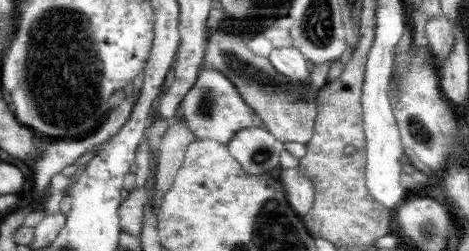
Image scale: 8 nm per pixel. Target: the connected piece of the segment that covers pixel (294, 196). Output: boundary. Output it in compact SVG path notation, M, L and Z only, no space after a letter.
M295 168L282 169L280 183L284 186L285 196L290 207L301 219L307 215L313 206L315 189L312 182L299 170Z

